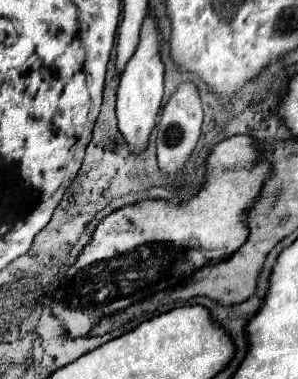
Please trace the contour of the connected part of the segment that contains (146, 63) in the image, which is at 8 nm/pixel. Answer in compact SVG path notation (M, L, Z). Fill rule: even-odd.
M145 17L143 29L141 29L141 39L139 39L139 49L127 63L121 83L117 89L117 119L119 119L119 131L125 139L125 145L129 153L143 153L147 149L147 141L151 131L155 129L155 119L161 109L163 101L163 63L159 59L159 33L153 17Z

